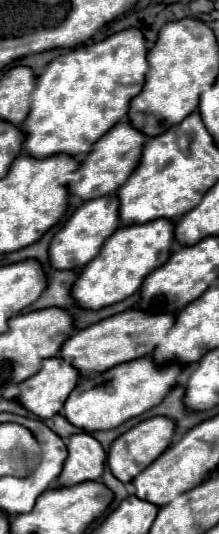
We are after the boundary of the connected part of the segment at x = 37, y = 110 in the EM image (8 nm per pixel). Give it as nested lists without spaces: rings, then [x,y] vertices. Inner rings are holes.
[[[130,27],[106,37],[104,41],[76,47],[74,51],[60,55],[58,59],[48,63],[32,93],[32,109],[28,119],[24,121],[24,131],[28,135],[24,141],[24,149],[38,159],[56,153],[86,155],[106,131],[110,131],[118,121],[126,119],[128,99],[132,99],[132,95],[138,95],[140,87],[144,87],[144,75],[148,73],[146,55],[148,49],[142,31]]]

